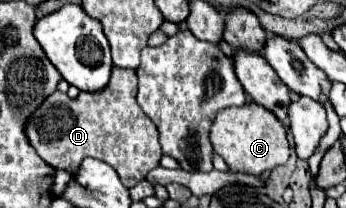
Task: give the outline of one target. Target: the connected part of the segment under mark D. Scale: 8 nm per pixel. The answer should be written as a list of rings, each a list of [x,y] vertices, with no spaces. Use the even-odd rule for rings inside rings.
[[[114,67],[108,87],[100,93],[80,93],[76,99],[70,99],[66,93],[54,91],[52,95],[48,95],[44,99],[44,103],[26,121],[24,133],[28,137],[28,143],[46,161],[46,165],[50,165],[52,169],[64,169],[70,175],[74,175],[80,169],[80,163],[86,157],[100,159],[100,161],[108,163],[118,173],[120,181],[130,189],[138,181],[142,181],[148,171],[158,167],[160,157],[162,157],[162,147],[158,143],[156,125],[152,123],[152,119],[136,103],[136,89],[138,89],[136,71],[132,71],[132,69],[124,71],[124,69]]]

